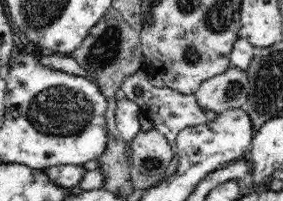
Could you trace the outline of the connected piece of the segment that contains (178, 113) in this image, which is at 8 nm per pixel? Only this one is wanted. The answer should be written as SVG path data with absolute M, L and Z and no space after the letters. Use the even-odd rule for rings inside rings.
M139 68L133 75L122 79L119 90L123 92L123 96L128 100L135 100L139 104L141 112L146 115L146 118L148 118L153 128L159 130L166 137L170 148L175 149L178 134L180 134L184 128L206 124L206 113L200 111L194 93L186 95L181 92L176 92L171 88L157 88L150 83L149 78L150 76L147 75L142 68ZM138 86L142 88L143 95L141 97L134 97L132 90Z

